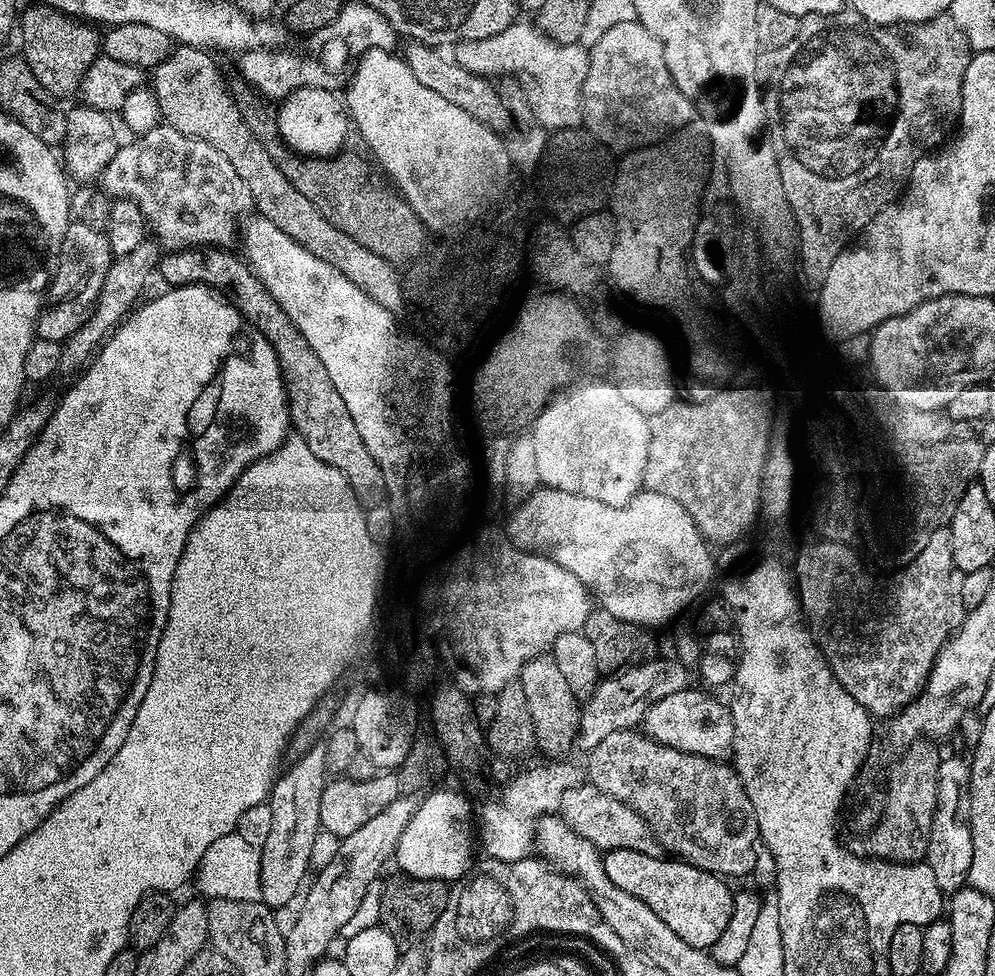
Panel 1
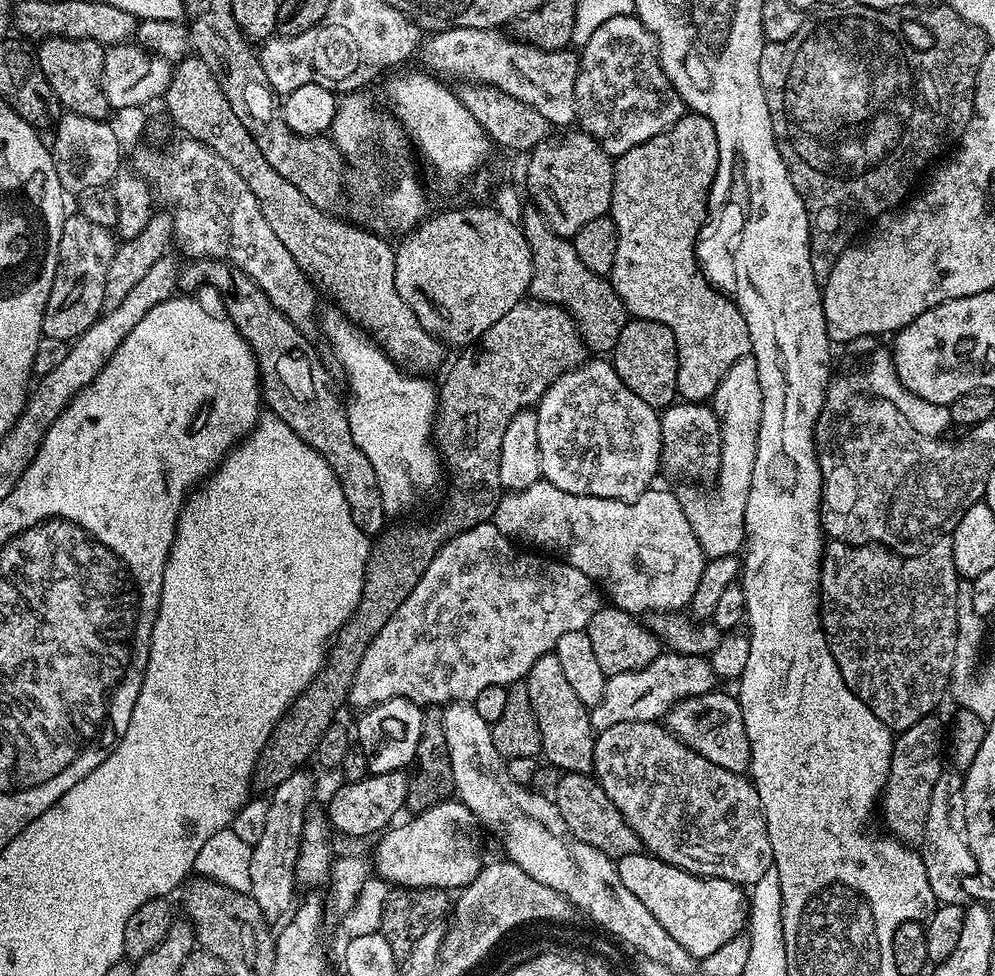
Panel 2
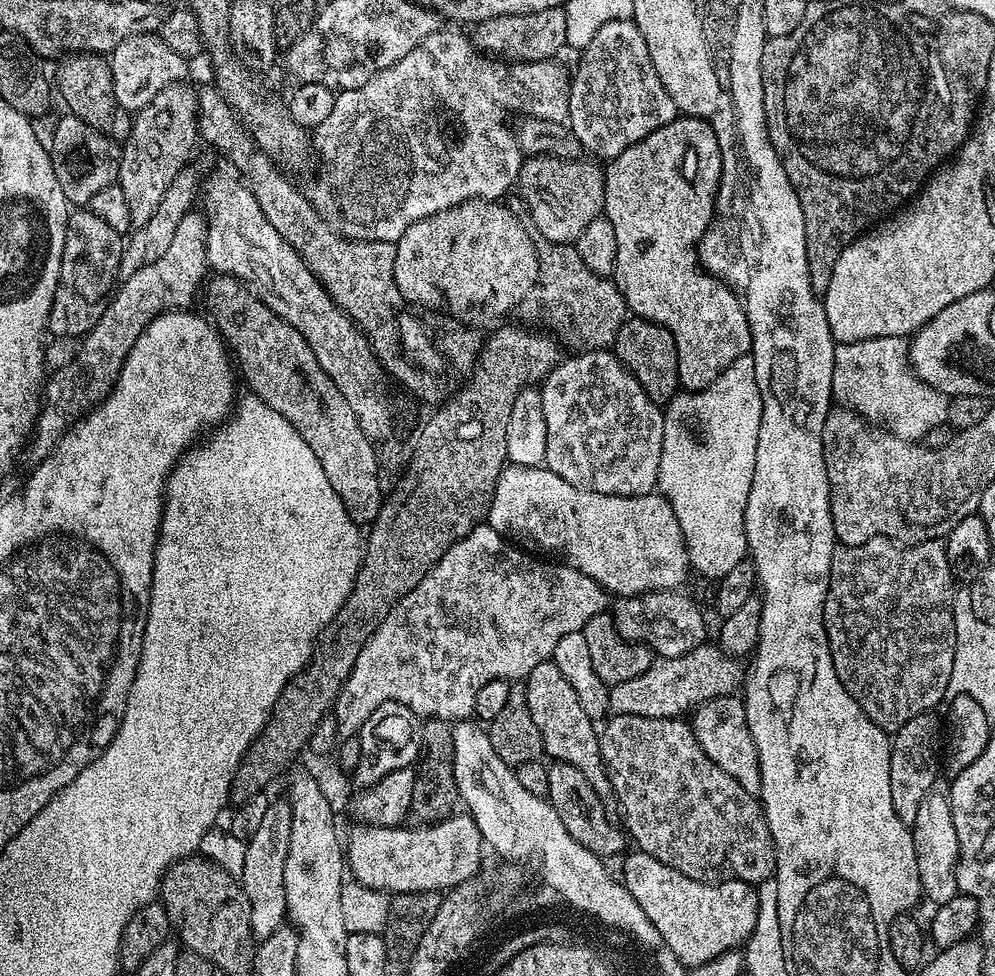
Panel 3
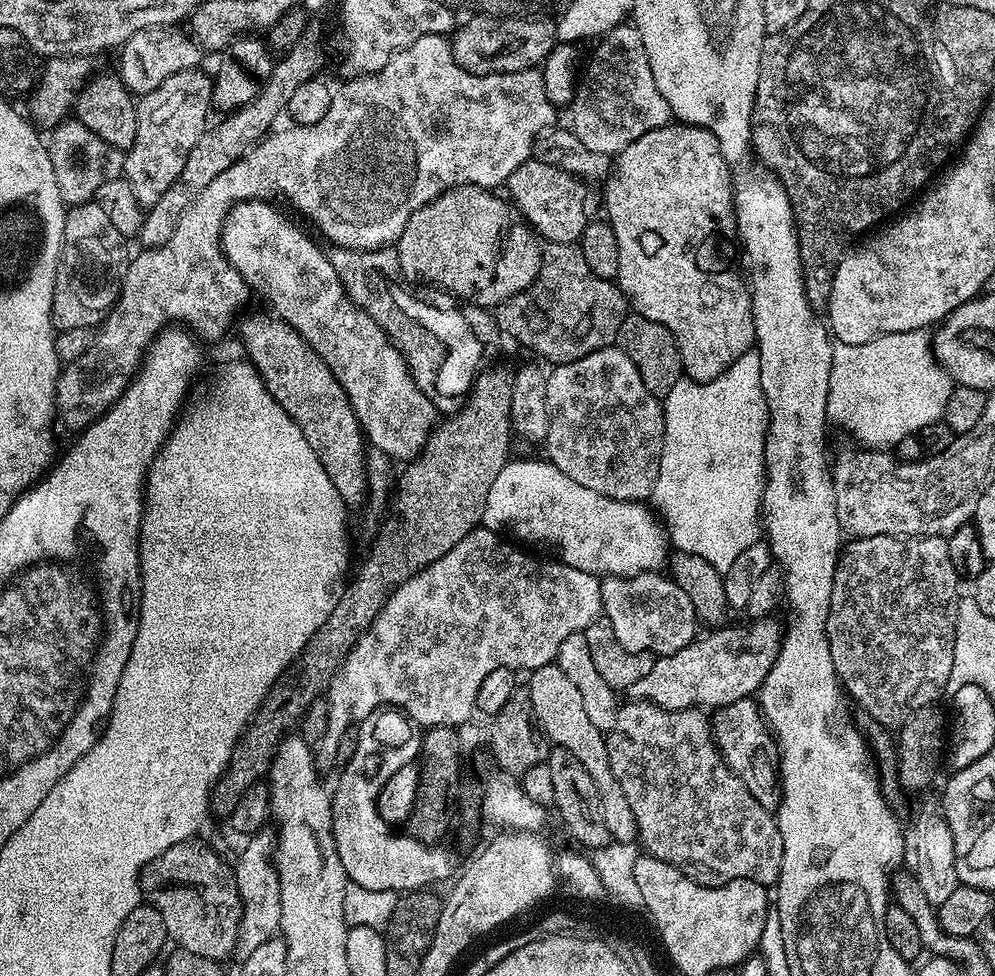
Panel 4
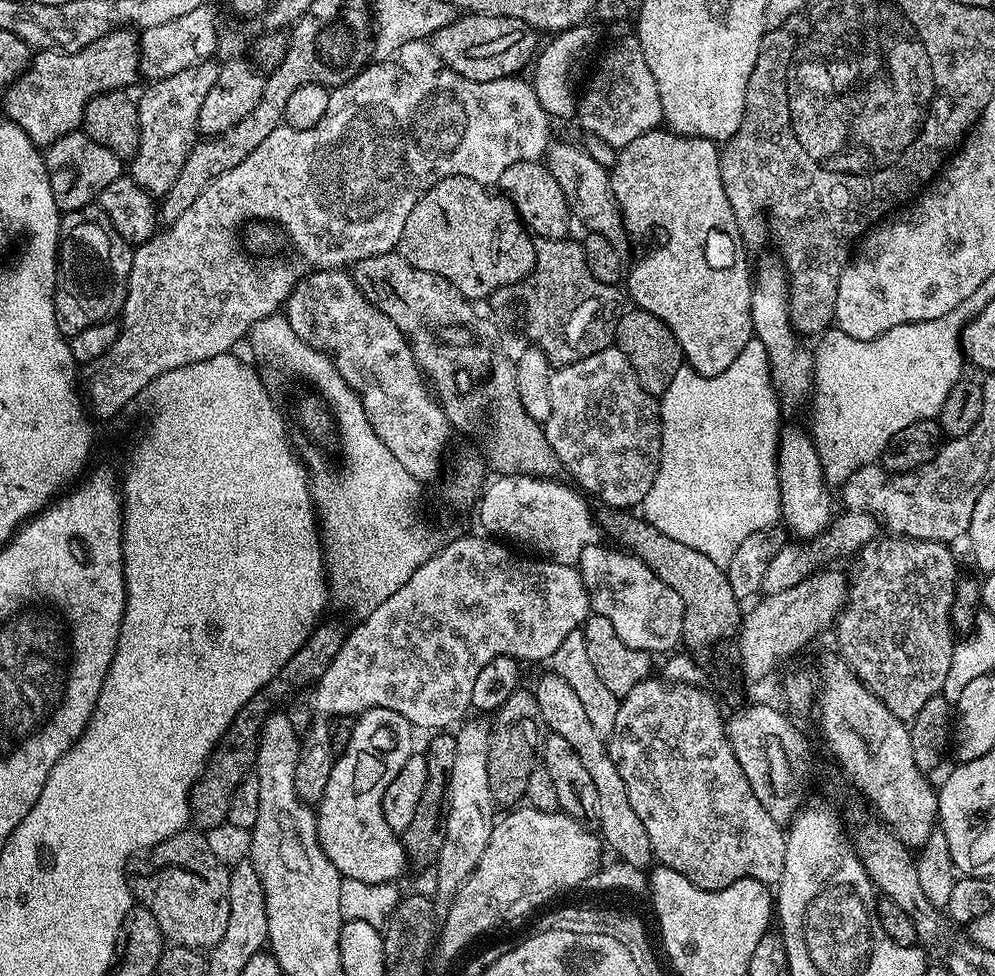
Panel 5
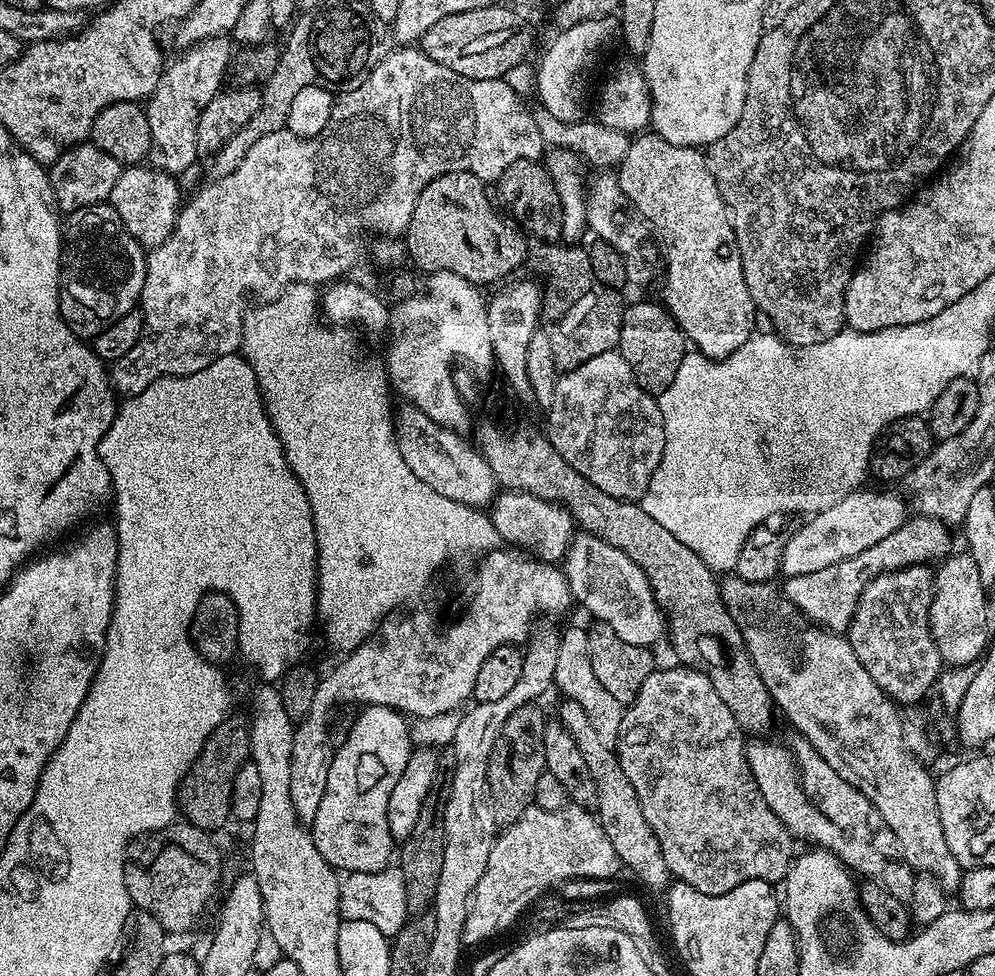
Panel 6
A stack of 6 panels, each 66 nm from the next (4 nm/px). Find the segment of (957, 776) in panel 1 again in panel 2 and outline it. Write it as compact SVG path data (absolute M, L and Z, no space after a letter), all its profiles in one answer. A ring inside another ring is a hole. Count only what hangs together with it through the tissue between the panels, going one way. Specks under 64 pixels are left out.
M944 770L934 783L930 795L930 806L926 810L926 830L924 839L918 845L922 862L926 866L926 878L930 882L930 890L940 904L958 904L965 899L964 880L976 873L974 854L970 850L967 839L952 821L952 803L957 803L958 793L962 788L962 776L956 770Z

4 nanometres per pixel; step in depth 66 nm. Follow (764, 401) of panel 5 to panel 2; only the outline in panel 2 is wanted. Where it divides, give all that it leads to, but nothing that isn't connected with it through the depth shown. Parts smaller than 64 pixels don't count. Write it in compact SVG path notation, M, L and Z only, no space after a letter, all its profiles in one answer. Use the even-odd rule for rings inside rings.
M752 355L744 356L722 378L718 390L710 397L710 407L720 419L720 471L714 477L716 493L703 496L700 492L683 493L684 513L690 522L690 530L694 530L694 538L698 538L698 546L702 546L705 557L709 561L720 560L723 556L732 556L745 547L744 543L744 511L746 498L750 490L750 482L754 474L754 454L758 442L758 426L762 418L762 386L758 382L758 366Z

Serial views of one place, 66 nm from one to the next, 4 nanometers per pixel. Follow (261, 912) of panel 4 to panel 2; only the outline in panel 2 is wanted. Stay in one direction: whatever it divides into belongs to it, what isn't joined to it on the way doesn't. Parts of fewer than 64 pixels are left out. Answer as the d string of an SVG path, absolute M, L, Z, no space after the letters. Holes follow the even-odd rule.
M301 770L290 774L286 782L272 789L268 800L270 810L266 813L266 827L262 838L258 838L258 842L252 845L249 893L270 922L283 921L293 911L298 900L296 859L300 853L300 841L304 838L304 820L310 811L308 803L312 800L312 780L306 773L307 771Z

